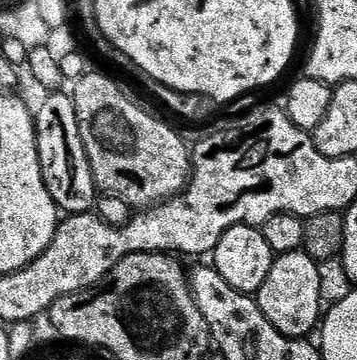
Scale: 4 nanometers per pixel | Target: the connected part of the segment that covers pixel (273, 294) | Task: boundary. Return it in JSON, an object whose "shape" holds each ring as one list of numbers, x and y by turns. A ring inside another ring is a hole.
{"shape":[[302,251,281,253,273,260,266,283,262,283,254,296,262,315,266,315,266,319,270,319,270,323,282,335,304,339,312,328,313,332,321,324,320,269,318,262]]}

